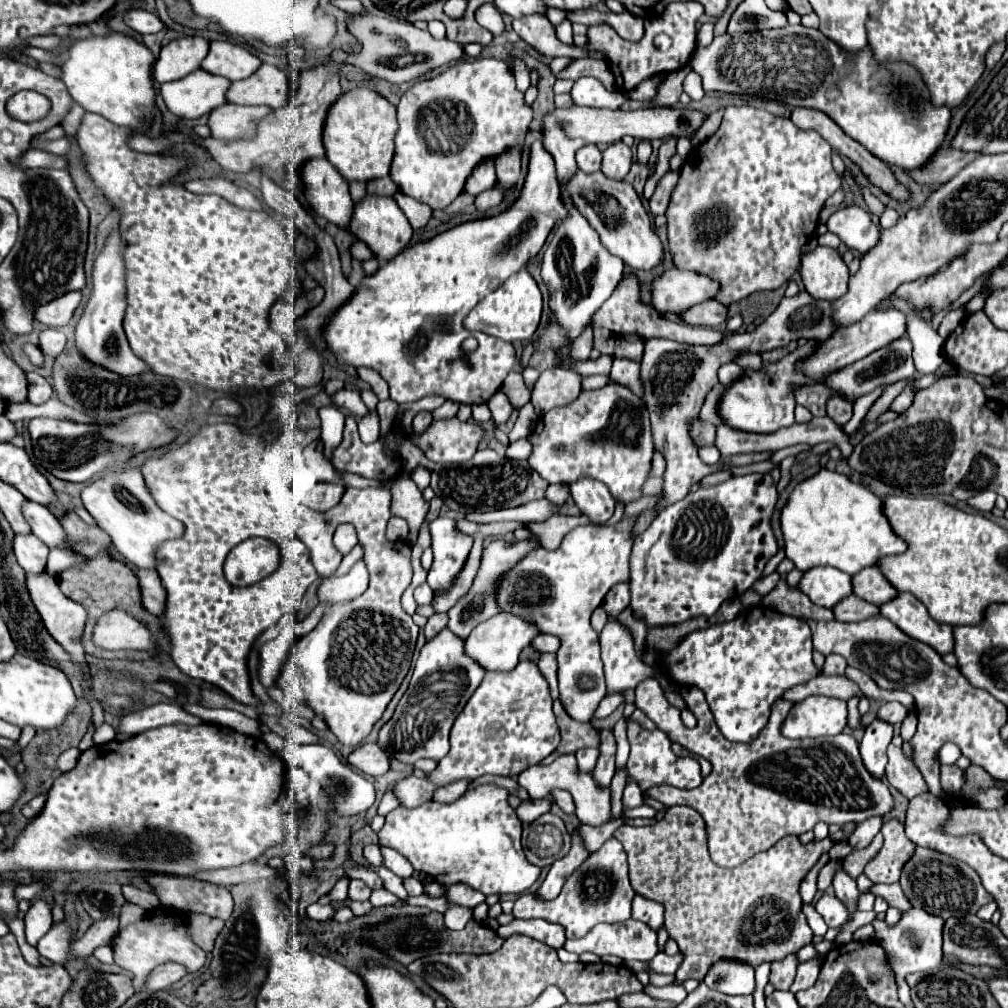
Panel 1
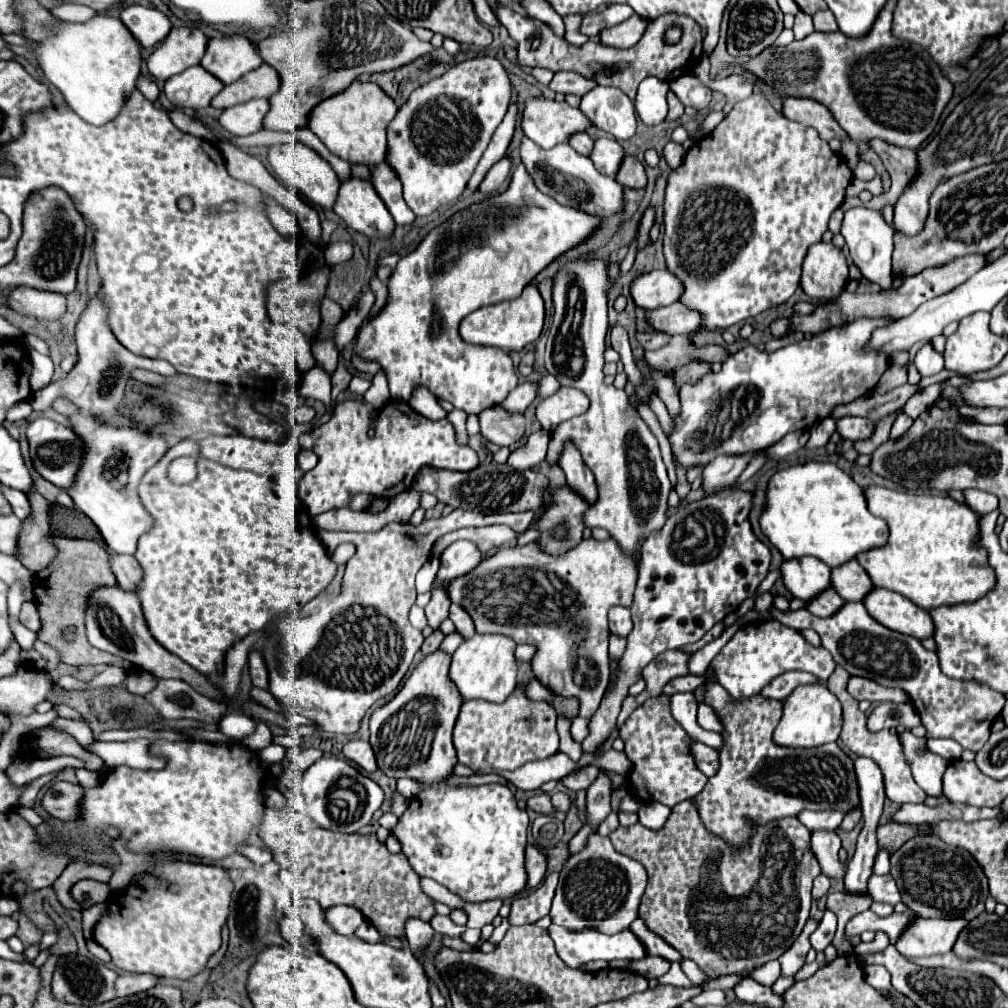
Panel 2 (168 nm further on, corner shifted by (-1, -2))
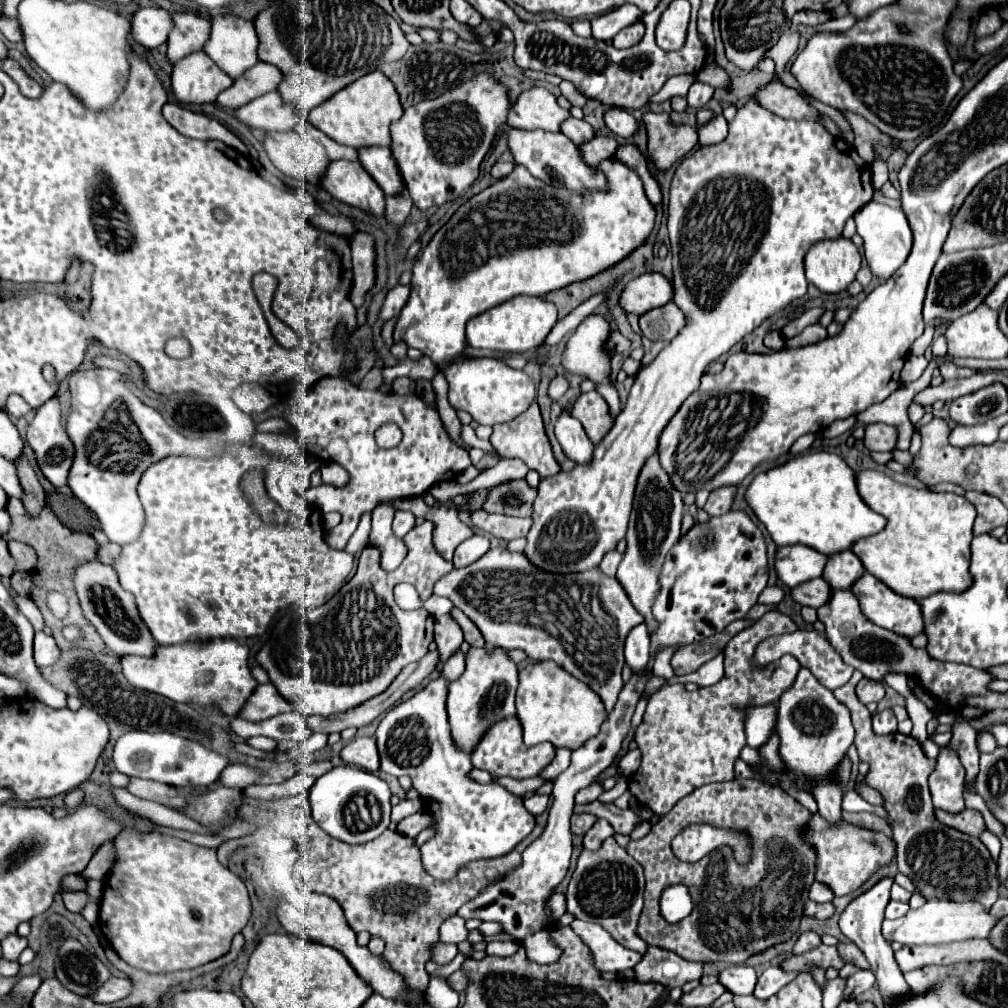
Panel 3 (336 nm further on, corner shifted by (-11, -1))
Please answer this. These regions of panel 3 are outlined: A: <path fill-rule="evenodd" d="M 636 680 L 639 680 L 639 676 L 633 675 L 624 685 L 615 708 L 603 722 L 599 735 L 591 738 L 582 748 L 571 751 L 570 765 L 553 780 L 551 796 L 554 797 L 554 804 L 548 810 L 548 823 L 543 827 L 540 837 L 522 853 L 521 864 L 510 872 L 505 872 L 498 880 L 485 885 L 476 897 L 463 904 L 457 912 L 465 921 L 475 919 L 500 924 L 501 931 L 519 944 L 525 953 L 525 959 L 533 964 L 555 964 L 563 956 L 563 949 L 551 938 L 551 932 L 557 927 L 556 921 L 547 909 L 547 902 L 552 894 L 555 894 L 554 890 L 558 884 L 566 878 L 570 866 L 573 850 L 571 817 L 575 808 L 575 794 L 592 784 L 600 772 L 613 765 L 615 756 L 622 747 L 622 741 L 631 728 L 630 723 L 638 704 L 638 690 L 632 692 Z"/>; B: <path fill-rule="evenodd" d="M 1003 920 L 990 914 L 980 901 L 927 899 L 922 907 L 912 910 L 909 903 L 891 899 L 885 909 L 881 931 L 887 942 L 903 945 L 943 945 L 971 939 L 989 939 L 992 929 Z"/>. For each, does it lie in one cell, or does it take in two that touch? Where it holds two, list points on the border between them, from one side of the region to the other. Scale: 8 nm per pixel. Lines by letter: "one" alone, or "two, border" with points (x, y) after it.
A: one
B: two, border (911, 909), (900, 917), (885, 919)

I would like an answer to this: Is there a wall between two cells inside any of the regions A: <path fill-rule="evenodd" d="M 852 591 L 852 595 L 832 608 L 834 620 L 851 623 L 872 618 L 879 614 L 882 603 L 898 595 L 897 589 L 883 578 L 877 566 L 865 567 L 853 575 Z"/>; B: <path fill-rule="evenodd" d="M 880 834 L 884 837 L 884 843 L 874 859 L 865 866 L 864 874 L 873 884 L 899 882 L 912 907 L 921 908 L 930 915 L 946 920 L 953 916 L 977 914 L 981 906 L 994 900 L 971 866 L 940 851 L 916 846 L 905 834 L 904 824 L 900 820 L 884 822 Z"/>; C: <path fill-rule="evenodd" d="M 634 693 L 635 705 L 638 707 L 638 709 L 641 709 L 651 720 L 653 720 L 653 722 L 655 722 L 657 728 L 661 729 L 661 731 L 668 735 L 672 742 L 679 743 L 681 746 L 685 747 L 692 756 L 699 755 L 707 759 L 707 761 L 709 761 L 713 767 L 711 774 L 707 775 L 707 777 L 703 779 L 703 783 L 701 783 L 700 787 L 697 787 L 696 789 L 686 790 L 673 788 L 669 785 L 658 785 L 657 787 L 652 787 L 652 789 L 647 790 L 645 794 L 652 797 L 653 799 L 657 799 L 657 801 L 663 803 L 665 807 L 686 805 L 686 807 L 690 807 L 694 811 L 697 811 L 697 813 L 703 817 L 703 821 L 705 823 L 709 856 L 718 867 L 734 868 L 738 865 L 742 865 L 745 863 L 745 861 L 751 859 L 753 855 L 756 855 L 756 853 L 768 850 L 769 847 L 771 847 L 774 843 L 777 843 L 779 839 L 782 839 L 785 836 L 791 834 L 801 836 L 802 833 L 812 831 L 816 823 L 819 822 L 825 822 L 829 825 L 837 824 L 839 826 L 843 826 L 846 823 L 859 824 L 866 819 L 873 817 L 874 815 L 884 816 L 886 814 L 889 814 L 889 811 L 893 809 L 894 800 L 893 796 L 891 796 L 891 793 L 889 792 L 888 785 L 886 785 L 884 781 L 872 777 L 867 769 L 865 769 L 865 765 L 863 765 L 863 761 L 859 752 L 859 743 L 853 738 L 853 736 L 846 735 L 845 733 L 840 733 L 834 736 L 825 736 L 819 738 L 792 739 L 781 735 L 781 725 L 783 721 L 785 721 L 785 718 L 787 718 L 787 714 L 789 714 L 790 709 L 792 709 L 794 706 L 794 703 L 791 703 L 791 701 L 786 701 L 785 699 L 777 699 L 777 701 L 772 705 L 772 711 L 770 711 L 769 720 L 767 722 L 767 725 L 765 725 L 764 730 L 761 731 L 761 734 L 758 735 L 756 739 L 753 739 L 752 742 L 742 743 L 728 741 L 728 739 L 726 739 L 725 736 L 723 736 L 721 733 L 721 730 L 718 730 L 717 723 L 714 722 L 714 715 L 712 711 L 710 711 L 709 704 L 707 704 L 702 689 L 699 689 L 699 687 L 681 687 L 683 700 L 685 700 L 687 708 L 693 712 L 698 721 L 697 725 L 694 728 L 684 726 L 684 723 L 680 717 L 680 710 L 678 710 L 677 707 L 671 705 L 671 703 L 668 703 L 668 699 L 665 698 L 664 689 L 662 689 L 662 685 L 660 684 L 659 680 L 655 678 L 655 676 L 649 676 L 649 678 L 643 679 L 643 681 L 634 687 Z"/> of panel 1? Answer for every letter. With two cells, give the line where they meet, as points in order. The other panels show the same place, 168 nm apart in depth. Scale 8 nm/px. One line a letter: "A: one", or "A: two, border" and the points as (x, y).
A: two, border (853, 594), (866, 600), (878, 606)
B: two, border (915, 845), (911, 857), (900, 868), (898, 881)
C: one

